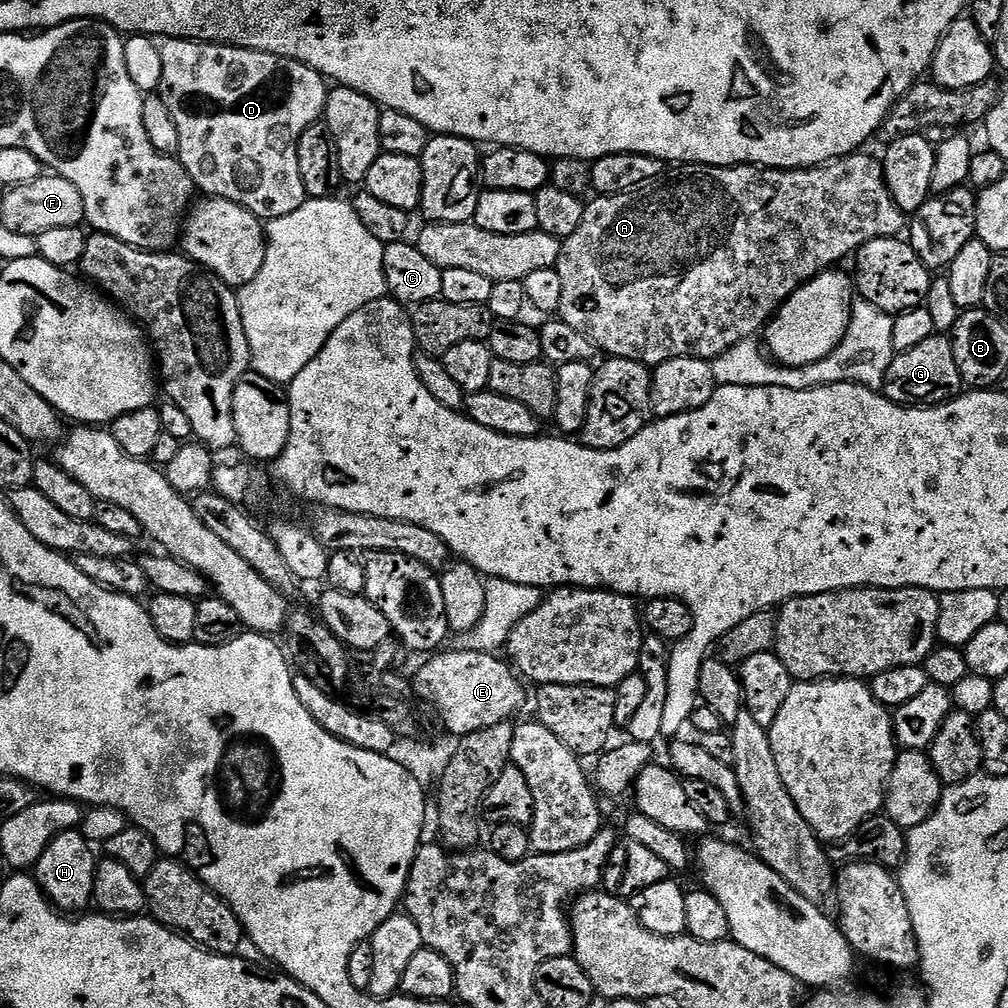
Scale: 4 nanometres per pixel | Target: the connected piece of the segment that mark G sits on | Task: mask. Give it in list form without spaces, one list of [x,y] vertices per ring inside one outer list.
[[[937,334],[926,338],[911,350],[895,353],[886,370],[882,395],[906,408],[926,408],[954,400],[965,391],[966,385],[954,359],[954,346],[947,335]]]

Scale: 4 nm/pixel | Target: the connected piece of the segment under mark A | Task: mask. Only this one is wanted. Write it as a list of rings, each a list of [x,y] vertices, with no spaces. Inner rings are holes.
[[[857,150],[851,156],[829,160],[827,164],[818,164],[815,168],[762,168],[755,164],[713,168],[707,164],[686,164],[677,167],[673,171],[676,173],[663,182],[653,182],[631,192],[589,199],[582,214],[582,226],[578,226],[578,230],[574,230],[574,234],[570,234],[570,238],[563,240],[560,246],[560,257],[555,266],[558,278],[562,278],[559,319],[564,320],[566,326],[574,326],[578,334],[586,334],[586,338],[590,338],[601,353],[608,352],[604,354],[612,358],[626,358],[649,366],[683,356],[709,362],[715,360],[738,342],[753,339],[807,280],[813,280],[820,272],[835,269],[839,260],[846,259],[848,255],[849,259],[860,251],[863,244],[874,242],[874,238],[899,237],[905,231],[906,214],[898,202],[894,202],[886,186],[884,165],[877,157],[875,160],[866,153]]]

